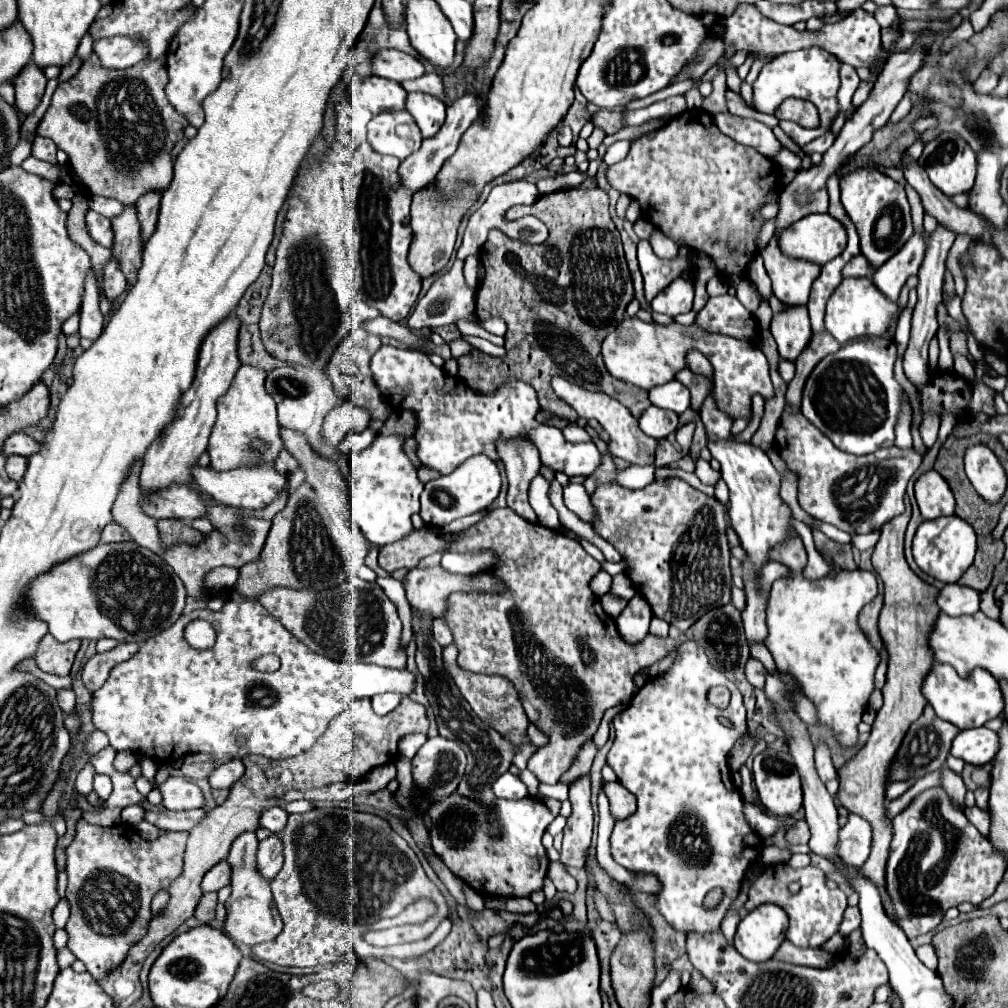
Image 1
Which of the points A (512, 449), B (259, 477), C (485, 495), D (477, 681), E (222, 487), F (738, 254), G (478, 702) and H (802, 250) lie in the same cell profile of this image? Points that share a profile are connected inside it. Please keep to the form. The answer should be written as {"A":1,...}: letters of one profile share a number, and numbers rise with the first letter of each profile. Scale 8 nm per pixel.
{"A":1,"B":2,"C":3,"D":4,"E":2,"F":5,"G":4,"H":6}

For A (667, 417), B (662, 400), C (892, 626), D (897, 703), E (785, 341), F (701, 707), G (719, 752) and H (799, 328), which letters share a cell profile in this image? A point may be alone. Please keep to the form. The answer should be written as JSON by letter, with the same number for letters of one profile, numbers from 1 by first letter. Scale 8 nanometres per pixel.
{"A":1,"B":2,"C":3,"D":3,"E":4,"F":5,"G":5,"H":4}

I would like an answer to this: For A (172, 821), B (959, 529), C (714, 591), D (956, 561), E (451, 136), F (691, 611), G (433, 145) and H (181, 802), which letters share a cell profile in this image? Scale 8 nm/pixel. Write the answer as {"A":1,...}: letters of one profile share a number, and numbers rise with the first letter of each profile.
{"A":1,"B":2,"C":3,"D":2,"E":4,"F":3,"G":4,"H":5}

